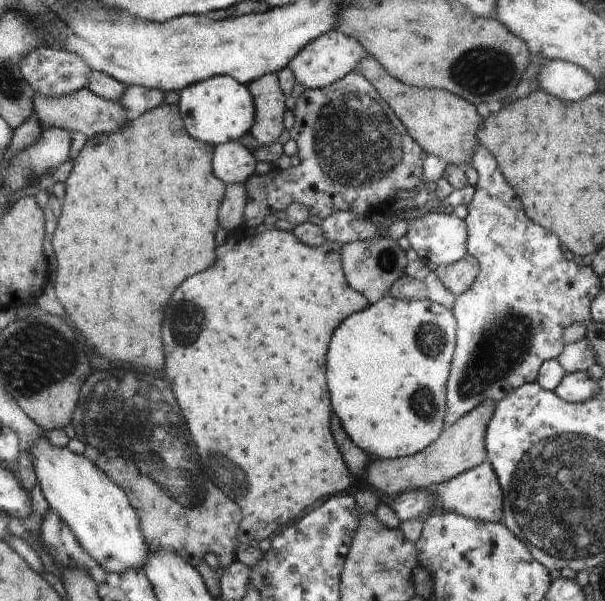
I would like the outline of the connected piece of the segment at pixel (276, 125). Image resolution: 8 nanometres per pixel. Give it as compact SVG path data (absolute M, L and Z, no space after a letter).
M266 74L247 84L255 98L256 111L255 125L250 134L265 146L271 146L280 137L280 131L284 131L286 97L283 88L278 85L278 78L276 74Z

